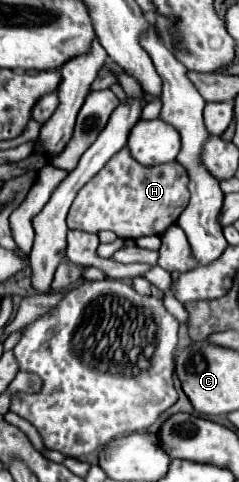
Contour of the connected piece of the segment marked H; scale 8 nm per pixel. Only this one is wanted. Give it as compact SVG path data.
M121 148L93 180L89 180L77 194L71 204L67 226L69 230L85 230L85 232L101 232L111 230L117 238L137 240L149 234L163 234L171 224L177 222L181 210L185 210L189 202L187 190L187 172L185 168L175 164L161 166L141 166L129 154L129 148Z

